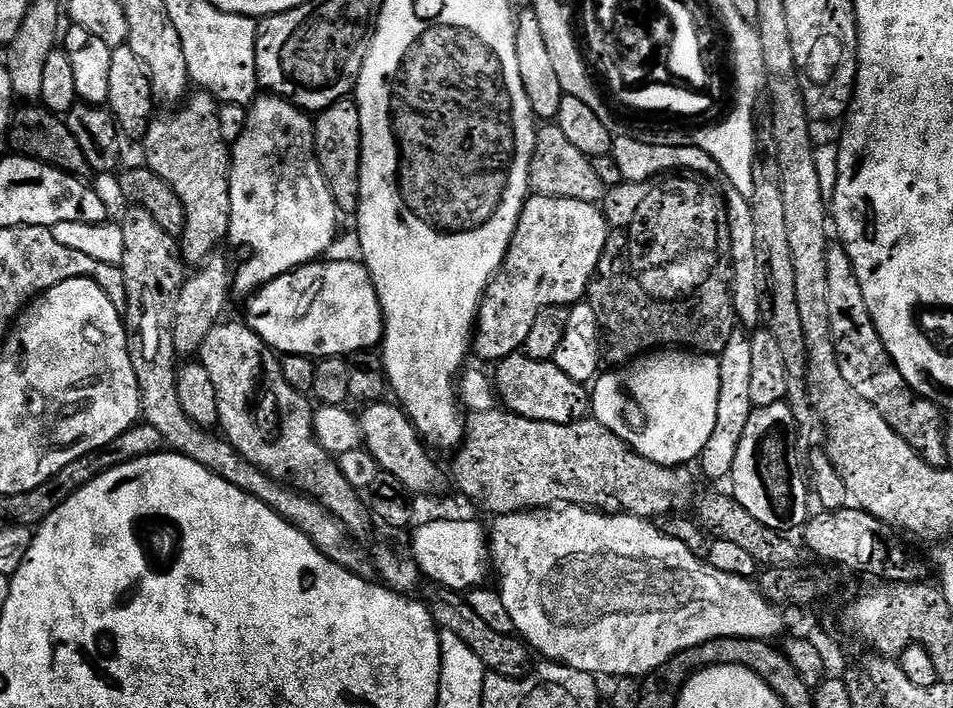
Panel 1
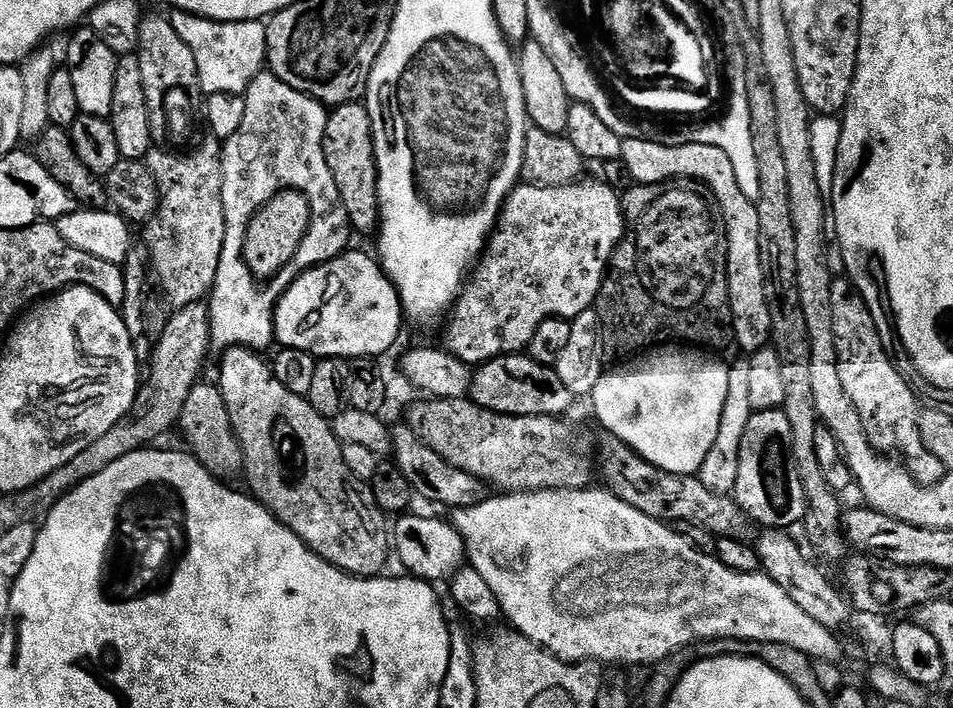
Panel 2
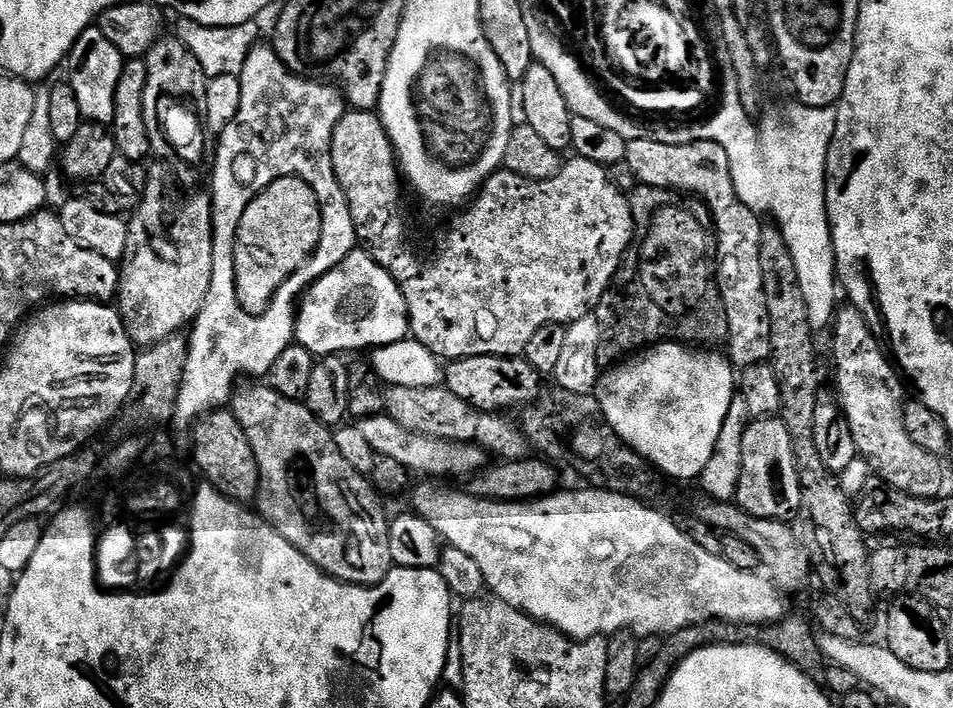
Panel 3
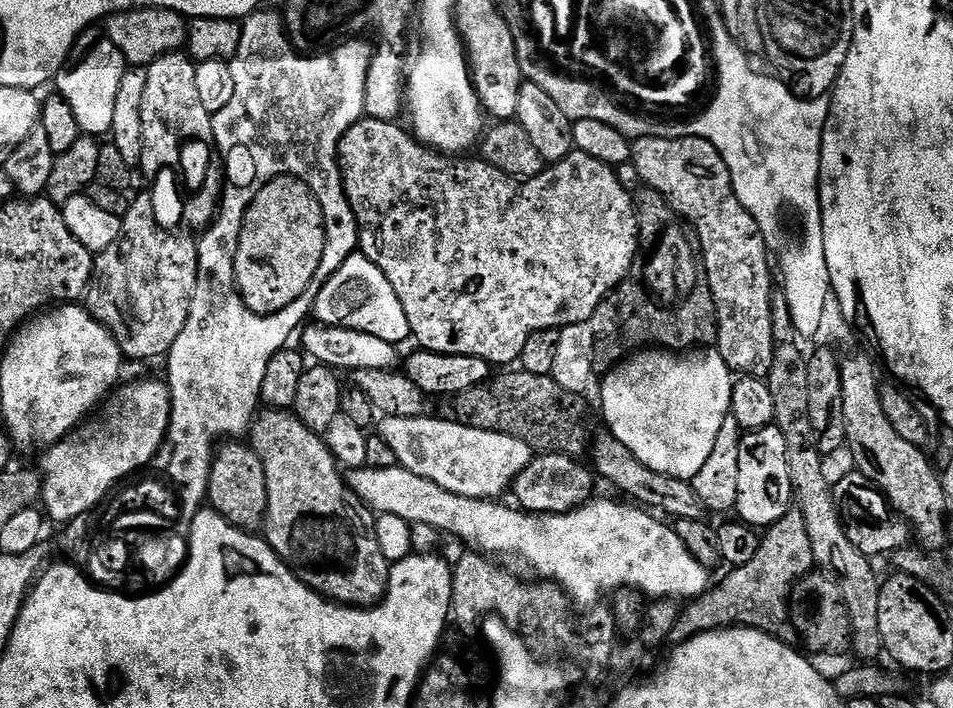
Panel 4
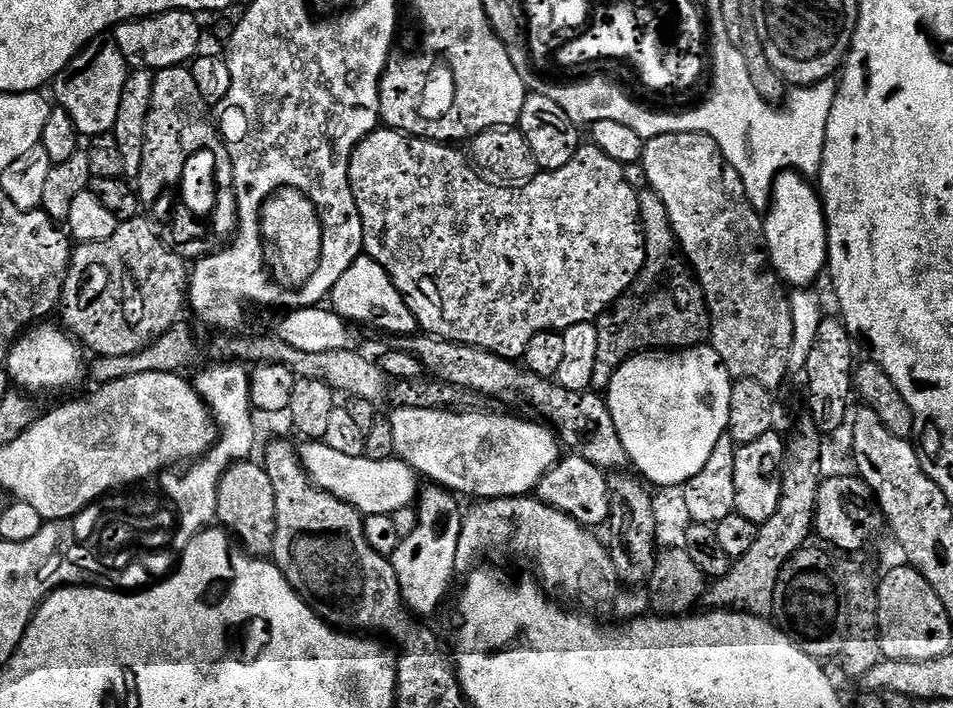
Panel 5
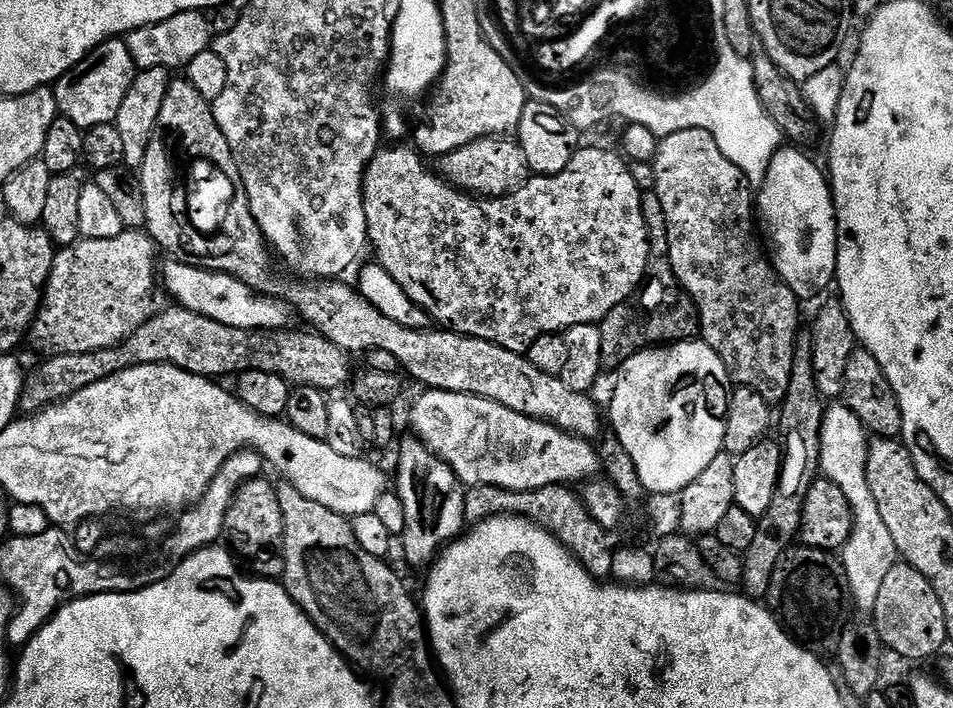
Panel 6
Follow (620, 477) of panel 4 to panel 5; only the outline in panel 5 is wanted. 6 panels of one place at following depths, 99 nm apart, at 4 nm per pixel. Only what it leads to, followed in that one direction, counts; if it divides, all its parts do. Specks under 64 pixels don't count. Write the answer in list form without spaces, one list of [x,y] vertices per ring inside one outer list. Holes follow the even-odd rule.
[[[401,336],[398,348],[416,356],[429,377],[462,386],[469,394],[481,392],[496,400],[521,400],[529,404],[538,415],[545,416],[540,418],[555,429],[561,445],[571,455],[586,458],[586,462],[605,470],[624,470],[629,467],[626,446],[622,446],[622,438],[618,438],[614,418],[610,418],[608,401],[603,395],[595,396],[592,390],[575,392],[564,389],[555,379],[534,374],[515,360],[507,360],[481,348],[456,344],[452,340],[442,340],[438,336]]]

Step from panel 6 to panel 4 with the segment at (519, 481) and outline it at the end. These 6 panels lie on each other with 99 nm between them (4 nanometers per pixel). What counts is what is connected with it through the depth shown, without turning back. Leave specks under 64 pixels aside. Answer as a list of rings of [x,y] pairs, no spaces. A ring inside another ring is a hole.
[[[425,414],[418,417],[384,416],[378,428],[379,435],[384,438],[392,438],[396,444],[392,450],[398,450],[399,462],[406,462],[410,471],[419,476],[425,476],[427,480],[433,480],[439,488],[445,488],[447,492],[453,492],[466,498],[478,498],[490,500],[500,498],[504,491],[515,485],[518,474],[526,470],[526,466],[534,459],[532,448],[526,442],[522,442],[513,436],[507,436],[501,432],[490,430],[478,430],[470,426],[462,426],[455,420],[443,418],[430,418]]]

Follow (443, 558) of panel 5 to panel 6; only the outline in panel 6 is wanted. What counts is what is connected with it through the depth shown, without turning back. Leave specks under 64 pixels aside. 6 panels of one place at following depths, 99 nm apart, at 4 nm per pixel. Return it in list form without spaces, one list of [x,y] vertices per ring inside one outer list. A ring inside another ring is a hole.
[[[415,438],[402,440],[398,444],[400,457],[396,460],[394,491],[405,511],[405,530],[402,535],[404,556],[414,567],[423,569],[431,565],[445,545],[457,539],[465,531],[466,488],[452,468],[439,456],[433,454],[422,441]]]

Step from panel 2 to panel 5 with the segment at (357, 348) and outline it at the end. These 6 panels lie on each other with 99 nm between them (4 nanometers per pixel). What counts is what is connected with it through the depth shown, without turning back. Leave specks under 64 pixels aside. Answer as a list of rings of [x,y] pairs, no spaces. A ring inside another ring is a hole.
[[[366,254],[359,256],[354,266],[350,266],[350,270],[346,270],[342,278],[338,278],[338,282],[332,287],[330,307],[343,320],[353,325],[365,324],[366,327],[377,328],[380,332],[393,332],[393,337],[396,338],[411,336],[418,328],[410,306],[406,306],[402,294],[388,277],[386,270]]]

